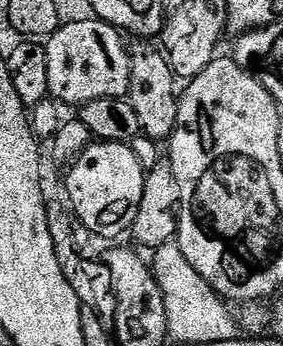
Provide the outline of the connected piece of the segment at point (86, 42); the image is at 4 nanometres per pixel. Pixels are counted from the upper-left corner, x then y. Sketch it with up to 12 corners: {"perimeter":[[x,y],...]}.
{"perimeter":[[63,22],[44,43],[50,95],[85,105],[130,89],[123,36]]}

